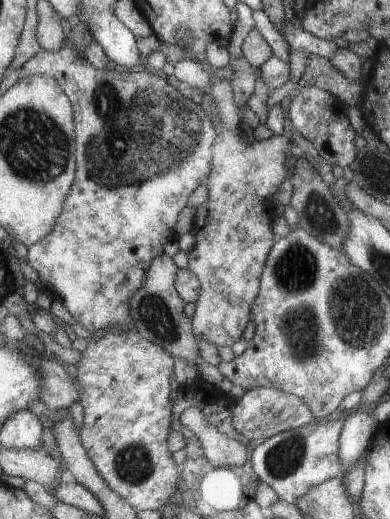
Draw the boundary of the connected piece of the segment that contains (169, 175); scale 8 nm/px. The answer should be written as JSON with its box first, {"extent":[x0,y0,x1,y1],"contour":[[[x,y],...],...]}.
{"extent":[19,18,216,333],"contour":[[[61,18],[59,23],[63,34],[61,46],[55,50],[39,49],[31,59],[23,63],[19,76],[23,77],[23,75],[31,75],[31,73],[47,75],[65,93],[72,107],[72,117],[75,125],[75,131],[73,131],[75,133],[75,161],[77,163],[71,189],[69,189],[69,193],[67,193],[65,201],[63,201],[63,207],[59,213],[59,217],[55,219],[55,225],[53,225],[51,231],[43,239],[39,239],[37,243],[26,247],[26,261],[36,271],[40,280],[40,287],[43,290],[40,288],[37,288],[37,290],[39,289],[39,292],[48,293],[52,301],[60,302],[69,312],[73,321],[79,323],[79,325],[83,325],[87,331],[90,333],[98,329],[107,331],[110,325],[120,325],[121,328],[117,333],[127,333],[127,331],[131,331],[131,328],[134,327],[131,315],[129,314],[129,297],[141,287],[141,283],[145,279],[145,271],[148,271],[151,259],[154,259],[157,255],[161,255],[163,245],[167,241],[178,239],[178,235],[175,233],[177,215],[187,206],[187,198],[189,195],[206,181],[210,171],[211,145],[214,143],[216,132],[200,103],[193,103],[191,99],[183,97],[167,83],[165,77],[152,75],[151,72],[145,73],[145,71],[117,73],[117,71],[105,68],[94,69],[91,65],[88,65],[83,57],[79,55],[79,51],[75,49],[75,45],[71,41],[67,41],[71,32],[72,22]]]}

